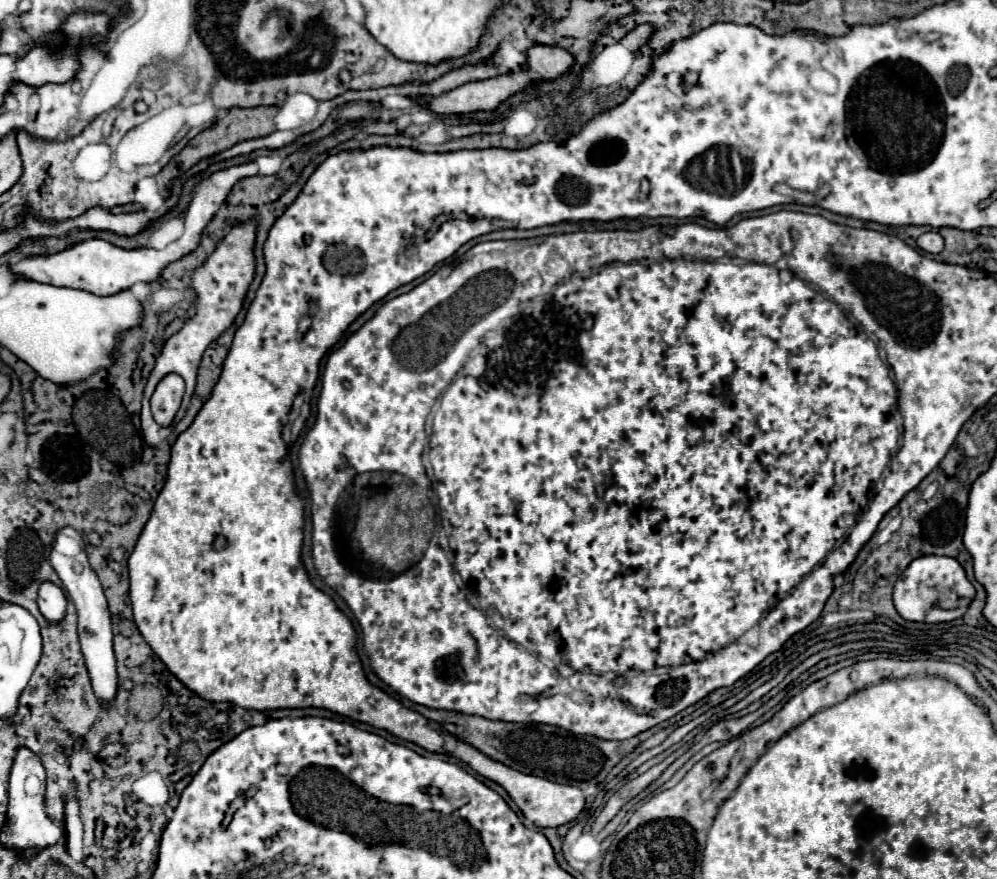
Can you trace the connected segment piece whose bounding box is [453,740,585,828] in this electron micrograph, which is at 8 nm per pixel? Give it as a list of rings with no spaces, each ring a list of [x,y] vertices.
[[[457,740],[453,756],[463,760],[465,764],[469,764],[477,774],[501,784],[507,790],[507,794],[513,798],[513,802],[521,808],[525,818],[529,822],[533,822],[535,826],[539,826],[539,828],[557,828],[561,824],[567,824],[567,822],[575,820],[581,814],[581,810],[585,808],[585,796],[583,796],[583,792],[579,788],[549,782],[545,778],[537,778],[537,776],[523,774],[523,772],[517,772],[513,768],[507,768],[501,762],[495,762],[495,760],[487,758],[485,754],[481,754],[479,750],[475,750],[473,746],[469,746],[469,744],[461,742],[461,740]]]

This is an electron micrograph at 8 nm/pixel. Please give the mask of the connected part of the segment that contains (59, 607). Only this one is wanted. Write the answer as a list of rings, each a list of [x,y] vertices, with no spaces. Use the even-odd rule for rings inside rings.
[[[43,582],[39,586],[37,604],[39,604],[41,614],[49,622],[57,622],[57,620],[61,620],[61,616],[65,616],[67,598],[65,598],[65,594],[63,594],[63,590],[59,586],[55,586],[53,582]]]

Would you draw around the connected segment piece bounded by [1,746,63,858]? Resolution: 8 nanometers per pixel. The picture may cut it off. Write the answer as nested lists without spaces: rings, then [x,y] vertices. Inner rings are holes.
[[[19,746],[17,754],[13,758],[11,774],[9,774],[9,810],[7,810],[7,824],[1,832],[1,844],[9,844],[9,848],[23,848],[23,854],[29,858],[43,850],[45,846],[55,844],[63,830],[55,826],[49,816],[43,810],[43,798],[45,798],[45,768],[37,754],[33,754],[29,748]]]

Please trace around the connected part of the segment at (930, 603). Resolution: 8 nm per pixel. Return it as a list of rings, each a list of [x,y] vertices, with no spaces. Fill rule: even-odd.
[[[921,556],[915,558],[907,570],[897,578],[893,602],[905,620],[913,622],[949,622],[961,618],[975,598],[975,588],[969,582],[963,566],[949,556]]]

